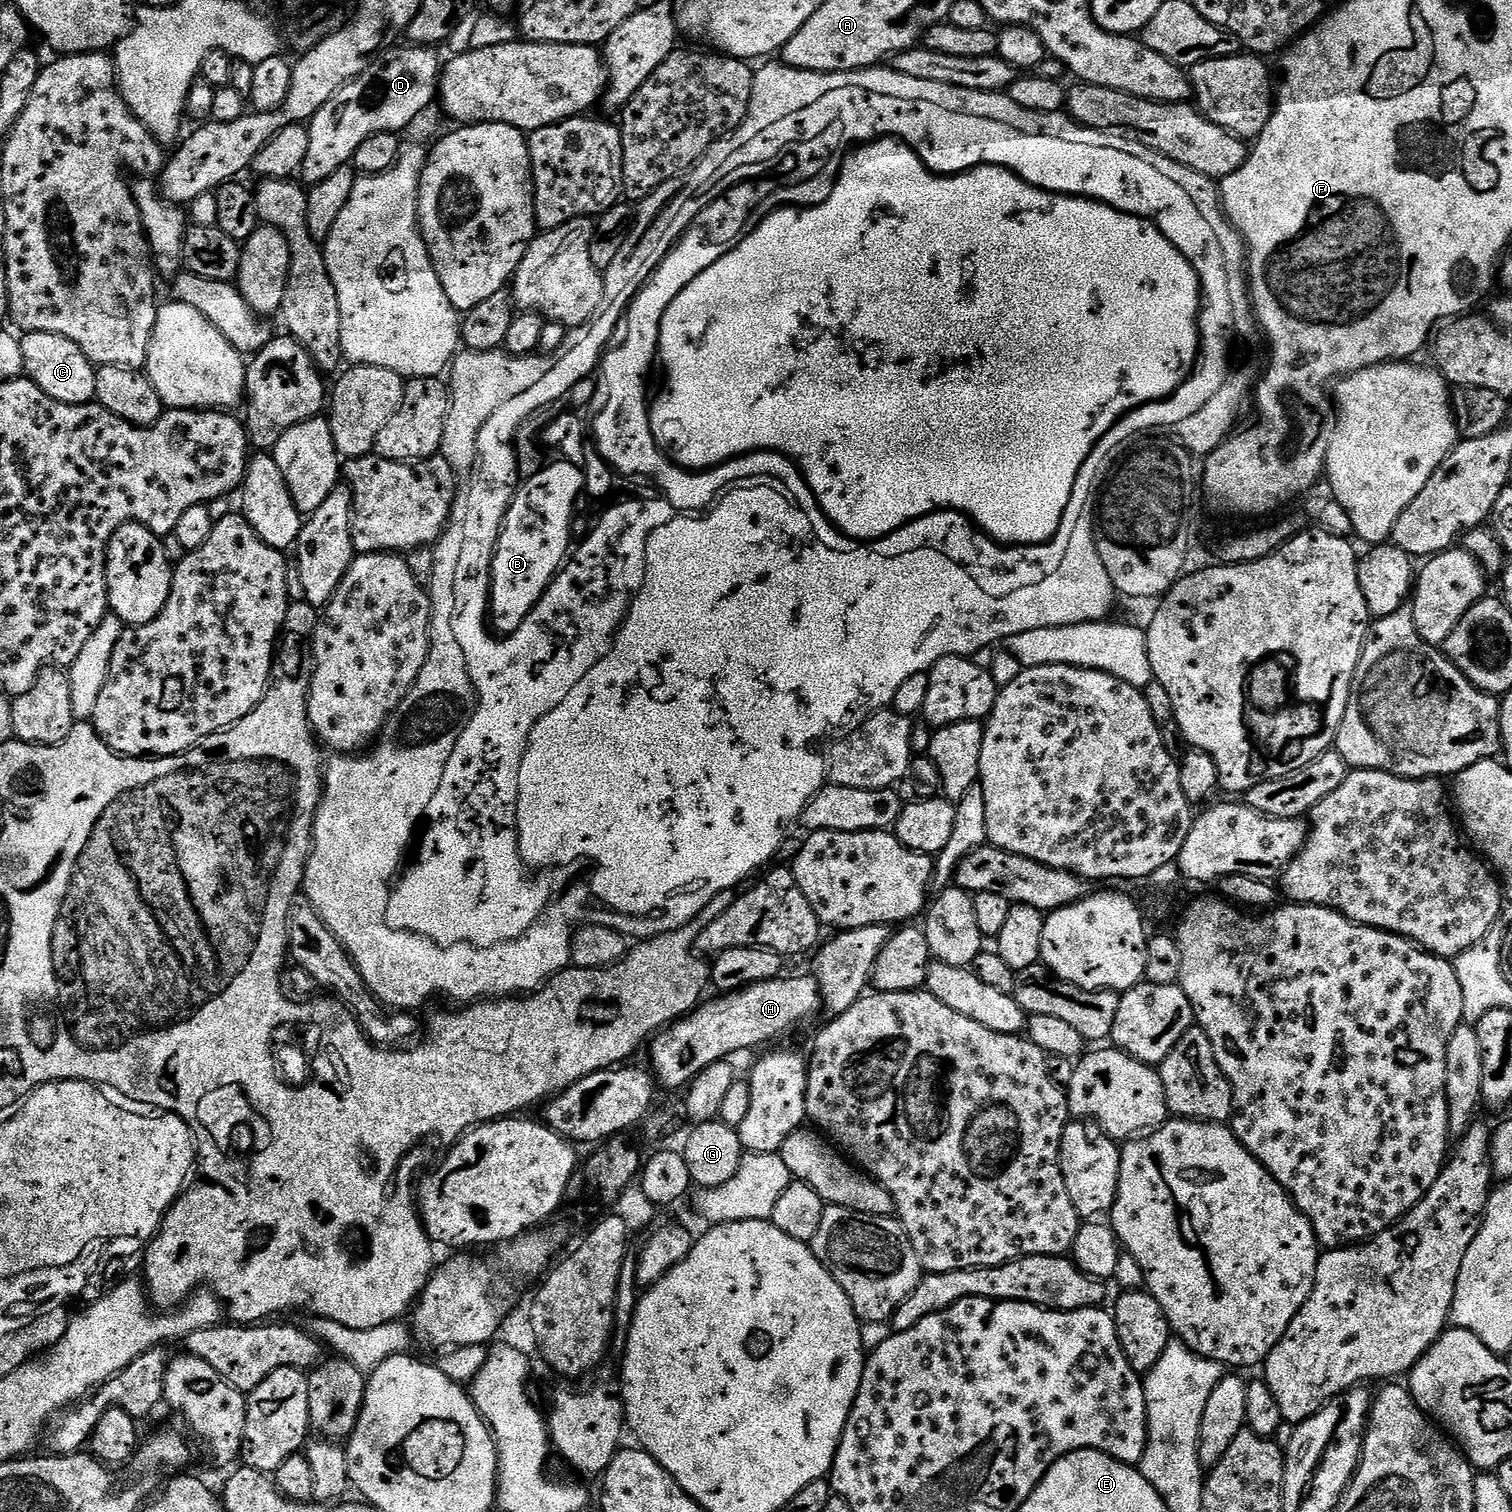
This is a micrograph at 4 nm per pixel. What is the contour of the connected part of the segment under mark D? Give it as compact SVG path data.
M392 46L387 50L380 53L371 64L368 65L368 69L362 74L358 74L352 79L345 88L338 90L338 94L334 94L334 98L330 98L330 102L326 102L326 106L322 106L322 110L318 110L318 114L314 114L311 120L307 121L306 127L310 134L310 150L306 150L306 162L302 169L302 177L304 176L303 183L311 186L322 182L322 178L330 178L330 174L334 174L334 170L338 170L343 164L351 161L353 154L358 150L358 146L362 146L362 142L366 142L366 138L370 138L374 134L379 132L395 132L397 134L403 133L403 128L408 128L424 111L427 110L438 96L438 85L440 83L440 73L442 71L442 60L436 57L437 49L432 46L407 46L408 48L396 48L400 46Z

